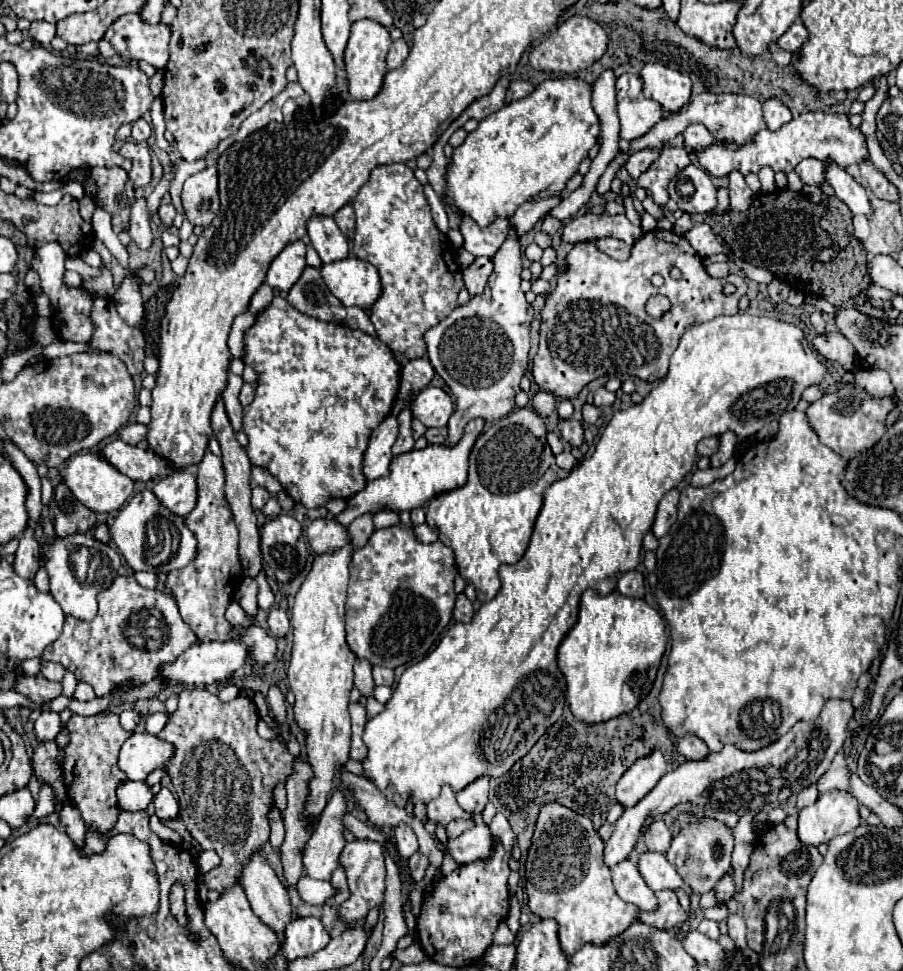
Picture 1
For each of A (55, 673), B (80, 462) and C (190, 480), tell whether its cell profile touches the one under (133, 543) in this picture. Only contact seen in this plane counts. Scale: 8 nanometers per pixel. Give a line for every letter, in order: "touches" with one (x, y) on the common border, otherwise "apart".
A: apart
B: touches (126, 502)
C: touches (165, 505)

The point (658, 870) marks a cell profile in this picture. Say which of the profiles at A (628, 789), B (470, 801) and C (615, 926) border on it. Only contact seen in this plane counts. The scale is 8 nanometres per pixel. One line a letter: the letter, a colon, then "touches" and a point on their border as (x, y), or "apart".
A: apart
B: apart
C: apart

